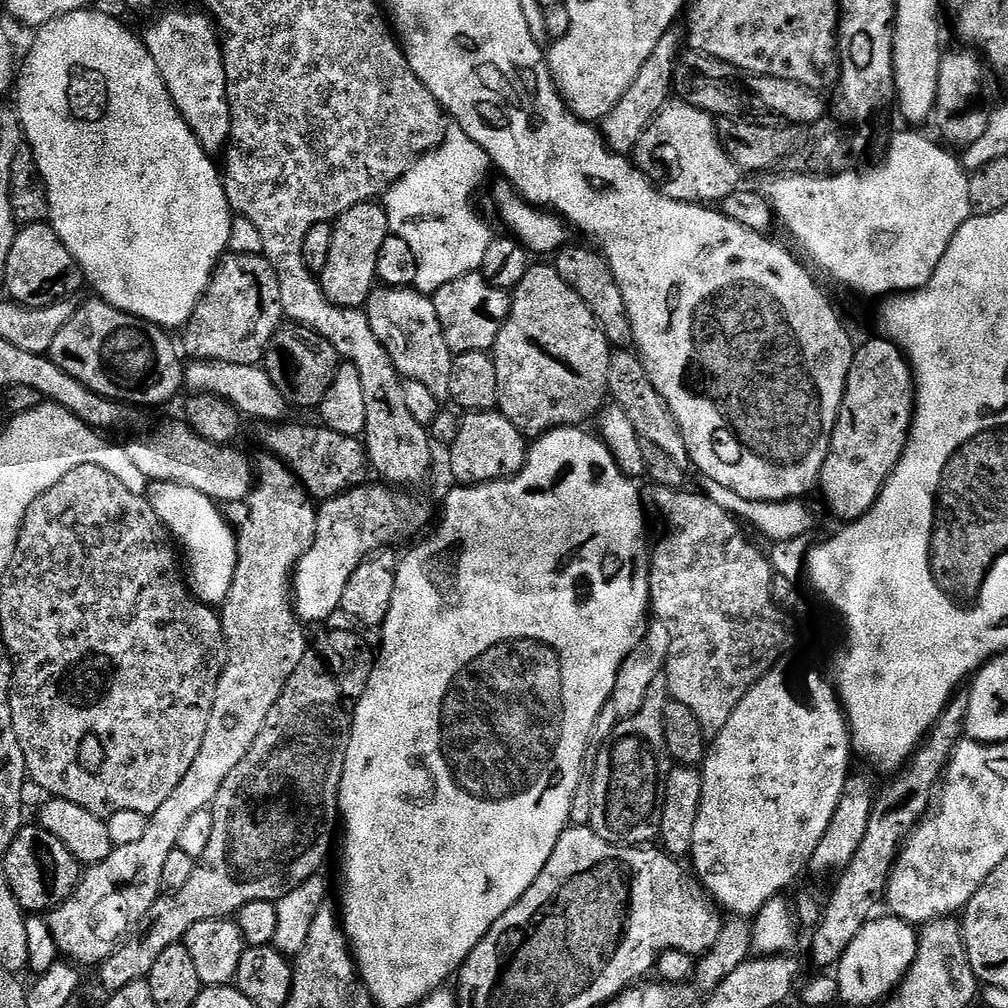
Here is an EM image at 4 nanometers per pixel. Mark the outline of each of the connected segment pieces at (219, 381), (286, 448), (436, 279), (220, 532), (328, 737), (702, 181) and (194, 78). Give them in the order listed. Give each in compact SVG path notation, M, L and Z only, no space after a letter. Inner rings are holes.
M210 360L191 361L185 367L185 387L194 394L210 395L225 403L234 405L245 417L268 422L280 422L287 416L289 404L283 394L274 386L267 371L259 365L238 366L234 363L214 363Z
M288 423L269 427L272 429L264 436L264 444L268 447L265 449L295 474L313 501L333 500L336 496L343 496L349 488L365 483L364 475L369 475L370 465L367 451L357 437L338 434L315 423L314 425Z
M448 126L439 146L421 156L412 169L384 193L382 203L389 233L407 242L410 250L414 250L414 258L418 258L418 278L414 285L417 291L431 294L442 290L446 282L454 282L454 278L479 272L494 231L476 213L476 191L493 168L486 150L482 150L466 130Z
M159 482L153 483L146 495L150 506L154 506L154 514L158 514L182 553L186 583L192 595L209 606L223 605L236 569L237 533L220 517L221 509L216 501L198 494L198 490L190 490L190 486Z
M319 655L304 656L302 662L298 662L298 670L290 674L278 702L274 702L274 710L266 714L266 726L262 726L258 738L254 738L254 746L250 746L246 758L230 770L230 778L222 782L210 809L214 834L210 834L210 843L199 856L194 874L190 874L190 882L186 882L182 890L161 894L131 933L126 946L117 948L110 958L98 965L100 984L105 993L117 992L130 986L130 982L148 977L158 954L162 954L166 946L181 943L190 926L198 926L198 922L207 920L235 917L246 902L281 900L290 894L290 890L302 886L302 882L321 871L320 867L332 848L332 835L338 832L340 783L350 731L350 716L347 711L344 713L343 706L340 688L327 664Z
M669 102L656 115L646 134L642 134L634 153L634 163L649 180L658 181L659 187L674 200L705 206L723 202L730 194L741 191L742 169L721 144L713 116L690 103L676 103Z
M168 12L142 32L142 39L162 74L162 82L166 82L174 106L205 152L216 158L230 143L232 119L220 34L211 15L200 12Z

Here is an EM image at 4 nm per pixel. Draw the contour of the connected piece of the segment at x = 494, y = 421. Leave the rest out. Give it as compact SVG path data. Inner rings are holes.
M498 410L491 412L464 412L459 417L457 437L451 447L447 449L448 468L452 471L455 483L460 486L474 484L488 484L492 480L502 480L509 476L516 476L524 468L528 457L529 441Z

